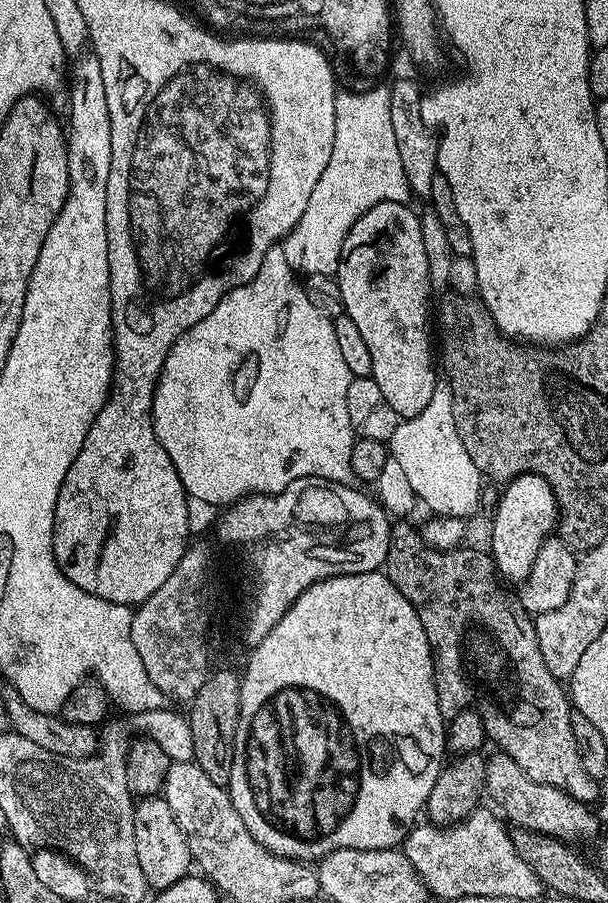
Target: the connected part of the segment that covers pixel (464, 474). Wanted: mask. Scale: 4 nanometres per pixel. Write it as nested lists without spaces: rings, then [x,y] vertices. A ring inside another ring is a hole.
[[[437,383],[422,412],[401,419],[390,441],[390,457],[403,467],[417,501],[425,504],[429,513],[464,520],[479,506],[482,477],[470,454],[466,454],[462,438],[458,438],[451,384]]]

